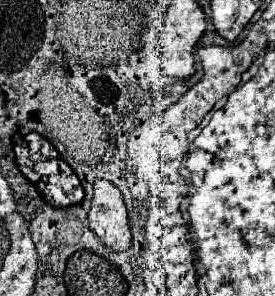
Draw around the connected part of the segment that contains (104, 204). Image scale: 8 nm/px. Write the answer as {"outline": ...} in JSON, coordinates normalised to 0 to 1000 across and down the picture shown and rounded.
{"outline":[[[364,601],[342,615],[320,764],[407,845],[458,845],[473,831],[465,716],[436,642],[400,608]]]}

